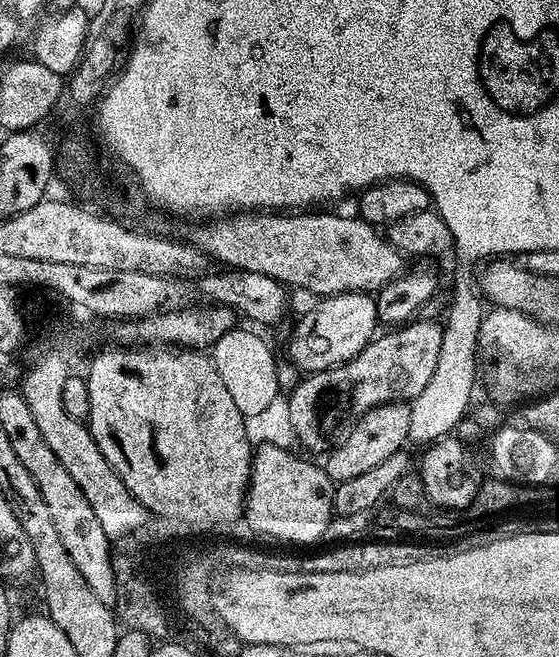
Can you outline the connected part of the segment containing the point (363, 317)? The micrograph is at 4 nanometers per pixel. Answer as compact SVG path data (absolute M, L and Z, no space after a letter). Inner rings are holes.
M343 292L337 296L317 299L315 303L316 305L297 322L296 329L293 330L292 337L288 340L289 357L287 356L287 359L304 374L324 372L327 368L337 368L339 364L353 360L378 332L376 302L367 292Z

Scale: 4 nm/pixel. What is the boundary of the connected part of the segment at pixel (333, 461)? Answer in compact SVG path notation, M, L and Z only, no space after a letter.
M404 402L380 404L372 408L351 425L352 433L345 438L344 445L342 440L339 446L333 447L332 451L327 453L325 460L328 461L323 461L322 464L324 471L333 482L341 482L364 474L366 470L385 462L386 458L409 443L410 418L411 410Z

